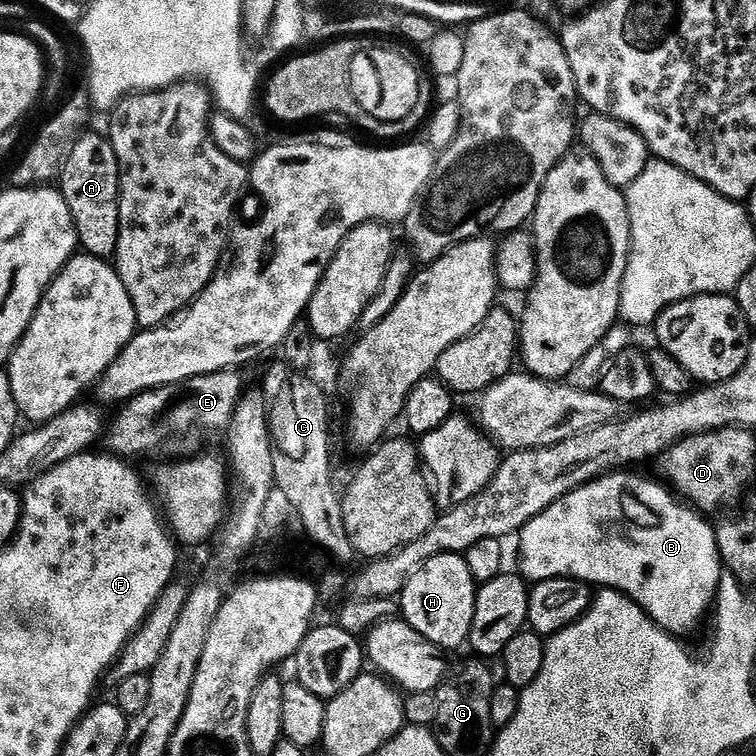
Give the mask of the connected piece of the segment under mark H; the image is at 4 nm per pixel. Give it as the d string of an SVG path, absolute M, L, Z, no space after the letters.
M447 552L445 556L430 558L430 562L426 562L426 566L422 566L422 570L414 574L414 578L410 578L410 582L399 597L398 603L404 607L403 619L407 620L408 625L414 630L418 630L418 634L422 634L425 640L436 645L437 649L445 650L444 648L463 645L470 634L470 626L474 618L477 587L477 582L470 574L470 566L466 566L463 555Z

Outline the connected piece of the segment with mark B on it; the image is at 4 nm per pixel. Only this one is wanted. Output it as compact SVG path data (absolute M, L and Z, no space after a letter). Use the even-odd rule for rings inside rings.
M613 470L575 488L520 529L523 571L532 578L549 580L566 575L589 586L623 592L660 628L673 634L692 632L707 612L709 615L720 591L722 561L715 527L708 525L697 509L677 499L663 483L655 484L650 477L634 471L638 470Z

